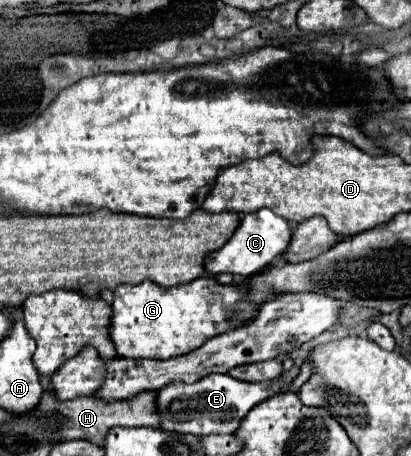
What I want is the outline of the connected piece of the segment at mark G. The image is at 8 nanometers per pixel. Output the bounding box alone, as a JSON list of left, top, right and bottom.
[108,277,258,359]

